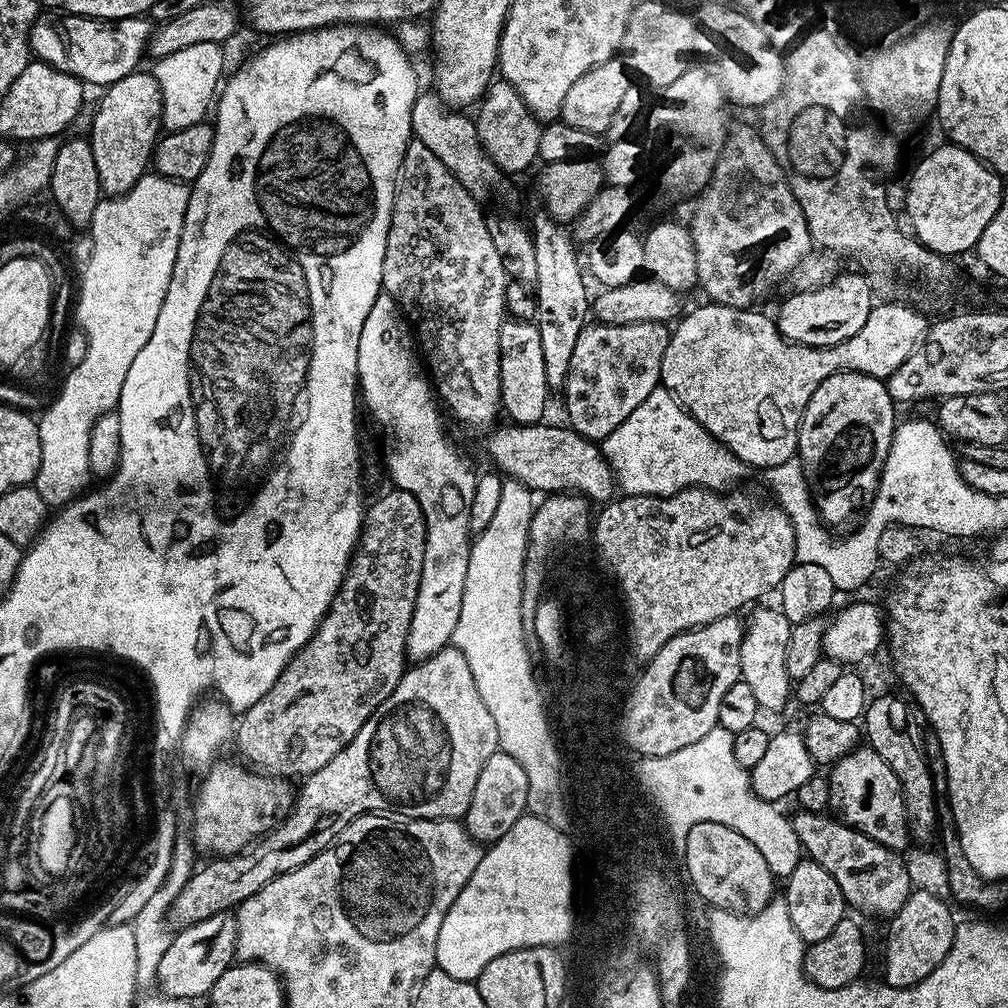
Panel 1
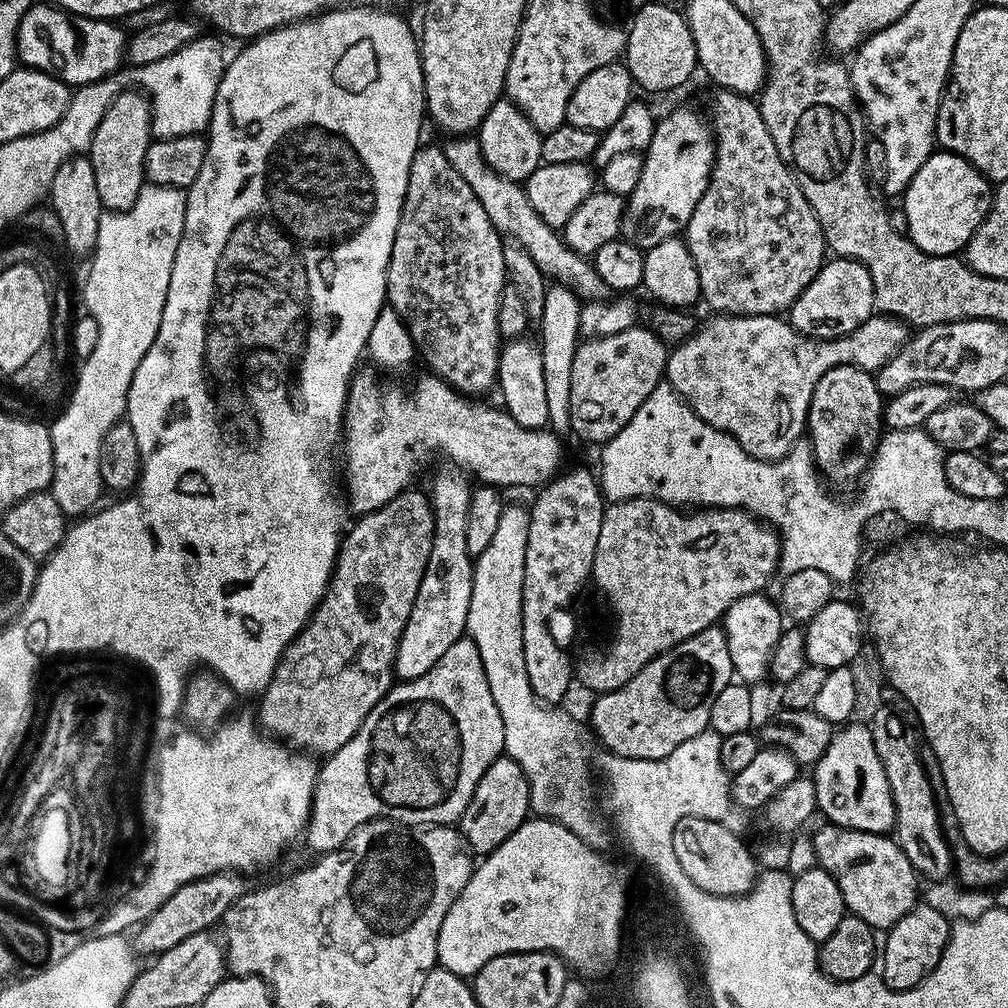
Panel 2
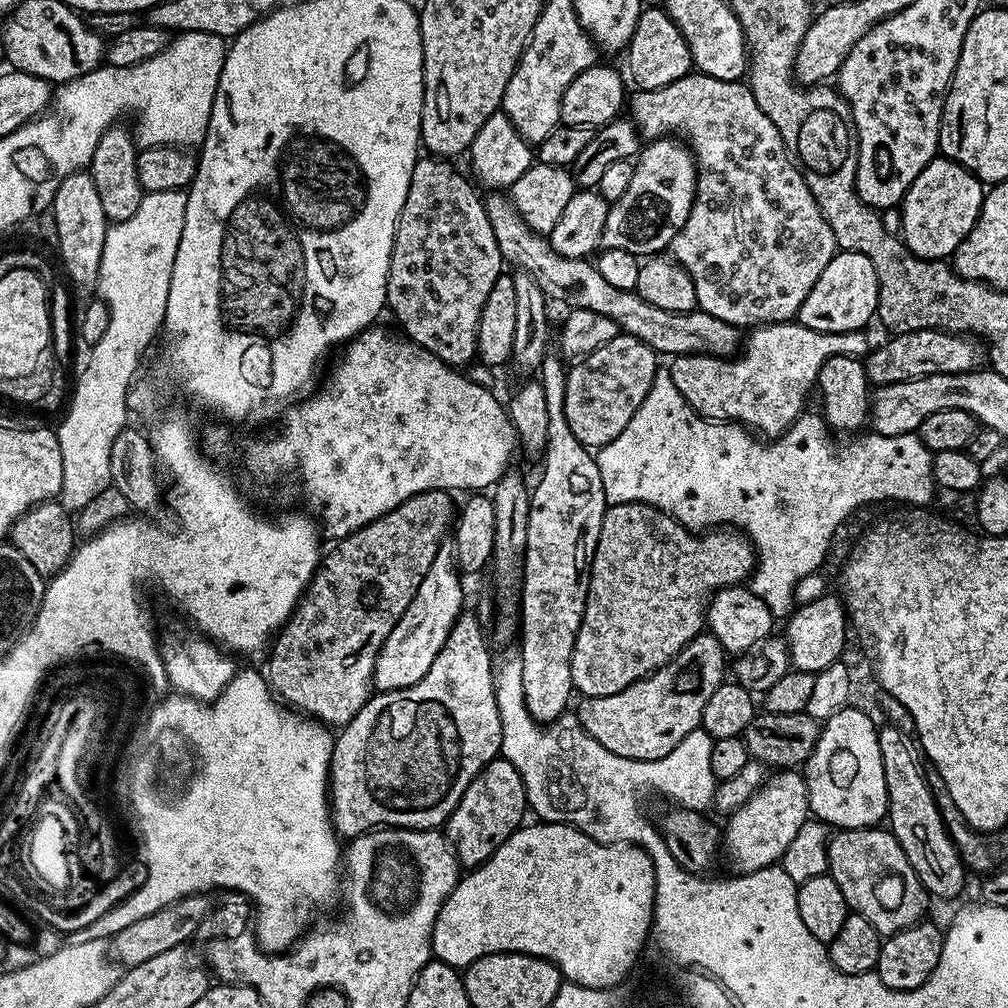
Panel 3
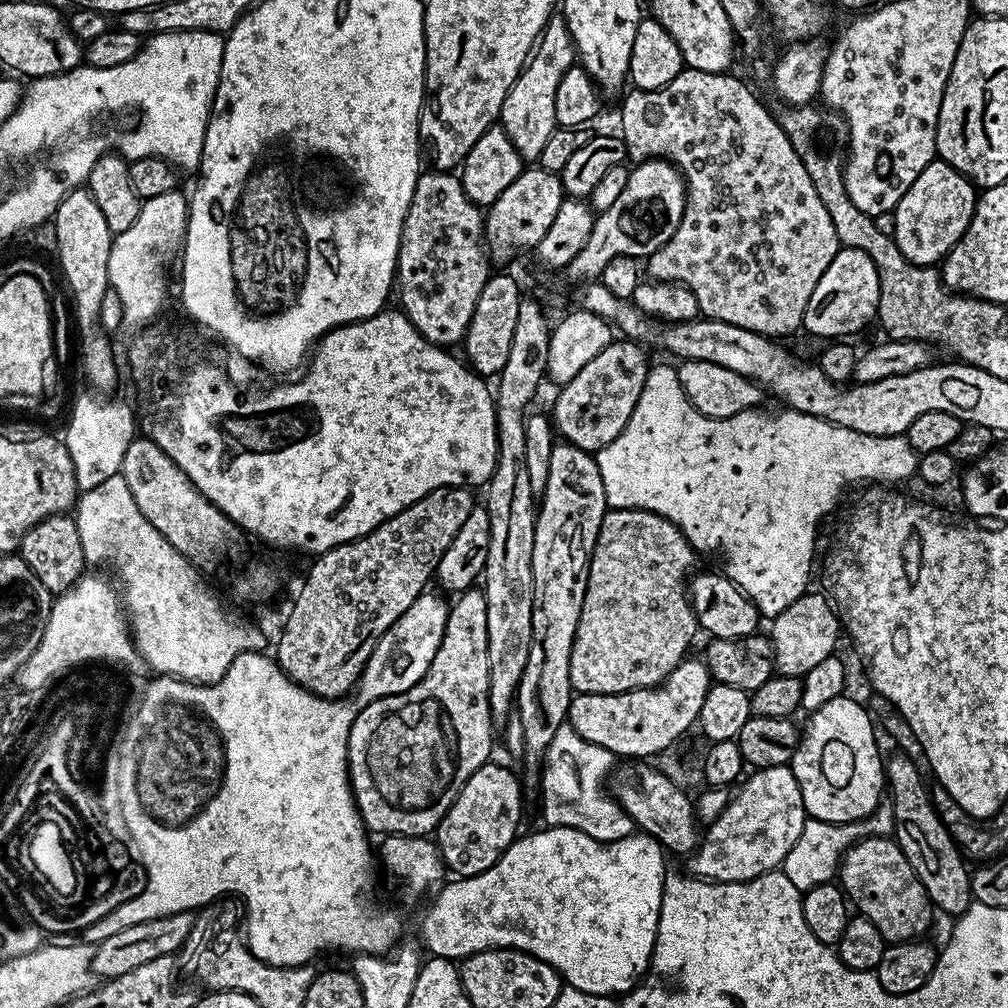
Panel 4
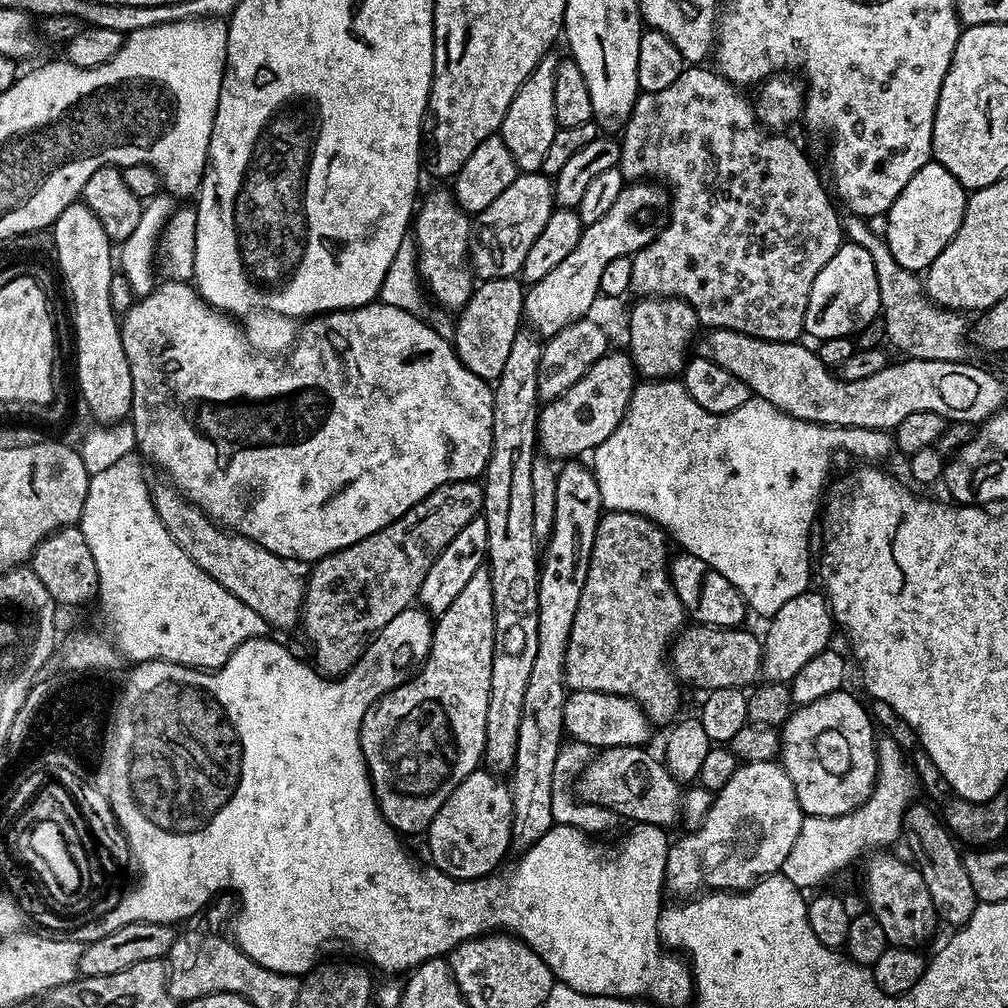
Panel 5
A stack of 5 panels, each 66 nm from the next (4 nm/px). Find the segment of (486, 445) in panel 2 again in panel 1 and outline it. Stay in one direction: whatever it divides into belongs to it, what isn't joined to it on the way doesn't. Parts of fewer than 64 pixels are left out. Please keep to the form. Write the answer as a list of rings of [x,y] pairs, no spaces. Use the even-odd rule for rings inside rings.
[[[512,422],[508,426],[509,428],[497,427],[491,433],[493,436],[488,440],[488,452],[492,455],[493,462],[497,464],[495,467],[505,477],[526,485],[536,494],[579,494],[592,502],[595,500],[607,502],[613,499],[618,488],[616,475],[612,473],[608,459],[604,457],[601,445],[597,441],[587,440],[585,436],[574,431],[571,426],[555,428],[548,422],[521,425]]]

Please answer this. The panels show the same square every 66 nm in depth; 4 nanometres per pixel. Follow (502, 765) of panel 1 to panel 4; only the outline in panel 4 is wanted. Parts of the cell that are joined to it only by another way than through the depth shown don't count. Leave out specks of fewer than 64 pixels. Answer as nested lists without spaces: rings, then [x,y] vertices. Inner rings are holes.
[[[489,762],[474,770],[434,833],[434,843],[445,869],[457,877],[490,870],[490,866],[494,866],[494,862],[498,862],[498,858],[502,858],[505,850],[517,839],[523,808],[520,780],[510,769]]]

